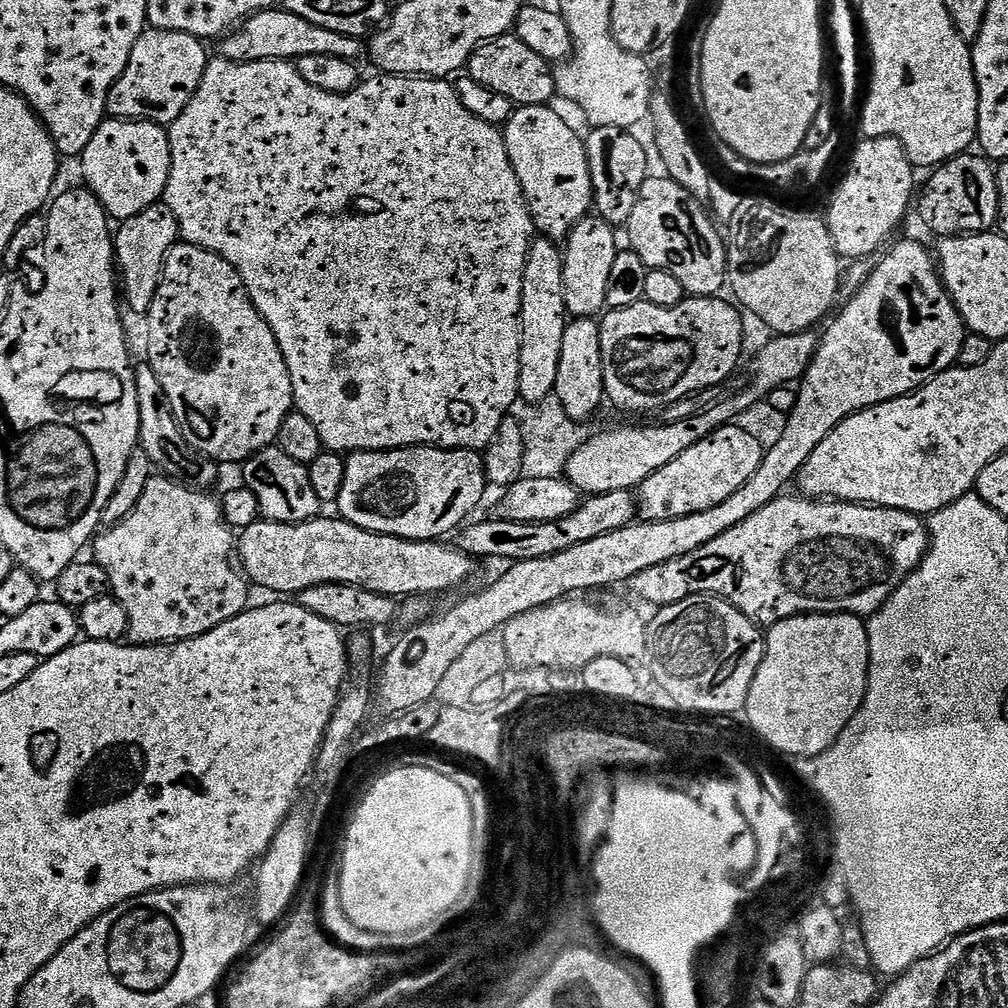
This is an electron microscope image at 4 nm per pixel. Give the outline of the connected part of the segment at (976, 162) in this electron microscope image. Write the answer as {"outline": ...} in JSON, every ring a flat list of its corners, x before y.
{"outline":[[965,154,955,156,954,159,939,165,931,173,928,181,923,181,918,192,918,208,920,204,920,220,932,232,937,232,937,237,969,236,975,232,990,232,997,227,1000,219,1000,191,996,181,996,168,993,161,983,155]]}

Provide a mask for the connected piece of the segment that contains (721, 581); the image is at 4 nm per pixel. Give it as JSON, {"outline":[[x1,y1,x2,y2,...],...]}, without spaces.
{"outline":[[781,494,774,502,762,506,762,510,758,510,758,514,750,514,750,518,746,518,746,522,734,526,734,530,726,530,726,534,722,534,722,538,714,538,714,542,706,542,706,546,702,546,702,550,694,550,694,554,690,554,686,558,674,558,674,562,666,562,662,566,642,570,642,574,638,574,630,582,633,594,648,604,656,604,657,609,662,609,667,604,674,602,682,602,691,596,723,596,757,626,771,626,791,616,809,614,847,614,867,618,877,612,896,593,896,587,924,561,924,556,928,553,930,543,928,525,915,512,903,512,897,508,877,508,867,504,846,504,842,500,809,498,803,494,788,495]]}

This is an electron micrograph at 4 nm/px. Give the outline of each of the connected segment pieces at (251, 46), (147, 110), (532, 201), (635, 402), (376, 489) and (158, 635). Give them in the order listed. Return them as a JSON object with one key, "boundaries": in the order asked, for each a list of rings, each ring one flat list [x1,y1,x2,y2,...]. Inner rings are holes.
{"boundaries":[[[280,6,249,16,243,24,227,33,219,44,219,55,239,64,267,60,295,62,310,54,328,54,330,58,356,62,359,61,359,56,362,56,362,44,357,37,326,30,326,26,314,26,314,22,306,22,306,18,298,18,298,14,286,12]],[[149,27,138,38,138,42,134,42,134,50,130,50,130,62,126,62,126,70,110,90,107,115,118,120,145,120,161,126,173,124,178,114,186,110,190,98,194,98,202,82,202,74,210,59,210,53,203,47,207,48,197,37,185,32,167,32]],[[525,104,517,107,513,111,512,117,508,119,508,123,503,125,502,131,504,134,504,141,506,142,506,154,510,154,510,162,514,166,514,174,518,174,518,182,522,186,524,195,528,197,528,209,532,215,532,223,535,231,541,237,557,242,567,241,568,235,572,232,573,226,585,216,593,211,594,205,592,203,592,183,590,182,590,162,586,154,586,146,584,145,585,137,579,136,558,113,555,112,555,107,546,104]],[[693,296,684,299,678,306,673,308,663,308,650,303,635,304,625,308,613,308,603,313,599,321,600,345,602,346,602,366,604,367,604,394,616,408,621,408,624,412,656,412,668,408,679,400,686,399,696,392,704,392,708,388,723,385,723,380,736,368,736,363,740,360,740,355,744,352,744,320,741,309,735,303,727,304,724,298,715,296]],[[421,446,392,448,388,452,354,452,345,459,344,465,346,482,342,482,342,494,335,502,335,507,340,508,339,519,367,532,381,532,384,536,397,536,403,540,436,542,447,537,444,536,447,532,455,533,479,506,486,487,484,456,466,448]],[[163,474,153,475,138,506,125,520,107,530,95,537,94,559,106,570,111,595,126,610,127,639,131,643,174,644,177,640,198,638,249,607,249,581,234,563,234,529,224,521,220,500,207,491,187,488]]]}

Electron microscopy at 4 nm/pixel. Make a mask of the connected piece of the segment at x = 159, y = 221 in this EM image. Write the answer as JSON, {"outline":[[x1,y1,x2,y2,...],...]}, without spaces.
{"outline":[[163,202,151,204,146,210,142,210,142,214,134,214,134,218,119,221,114,232,114,247,118,280,122,285,122,300,127,311,129,308,134,315,147,317,158,294,160,279,164,277,166,258,179,240,178,218,174,218,174,210,170,210,170,206]]}

